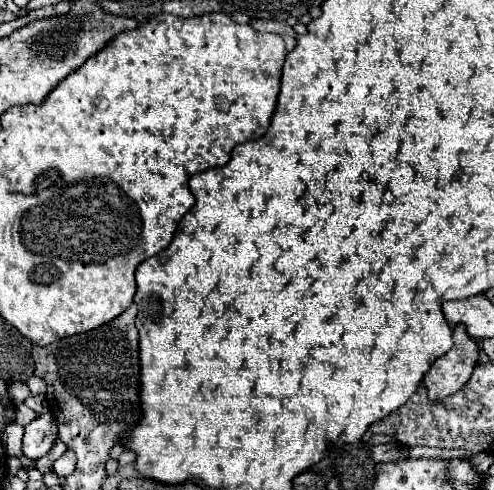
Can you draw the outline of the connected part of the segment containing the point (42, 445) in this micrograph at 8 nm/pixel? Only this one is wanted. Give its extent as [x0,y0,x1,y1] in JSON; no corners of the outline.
[24,413,58,459]

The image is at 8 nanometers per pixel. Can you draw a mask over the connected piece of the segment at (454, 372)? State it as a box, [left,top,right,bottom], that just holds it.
[424,325,478,401]

